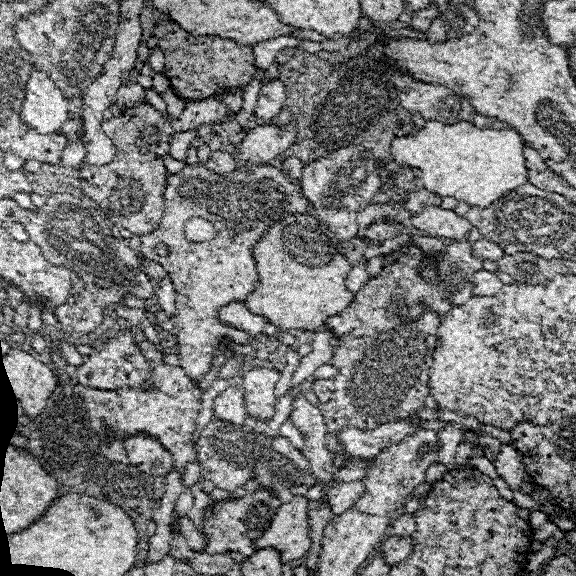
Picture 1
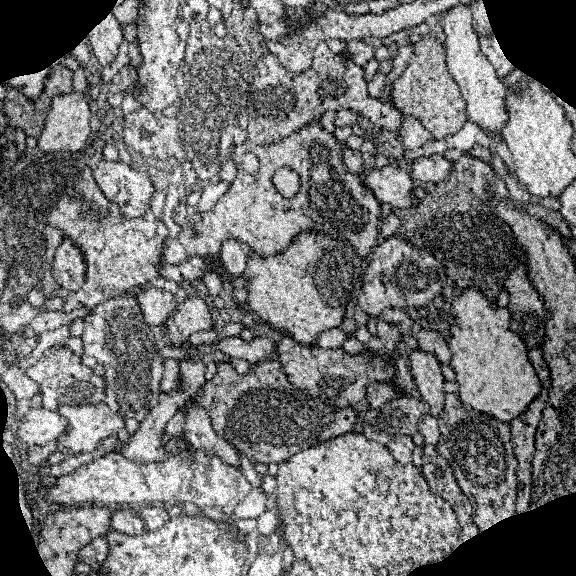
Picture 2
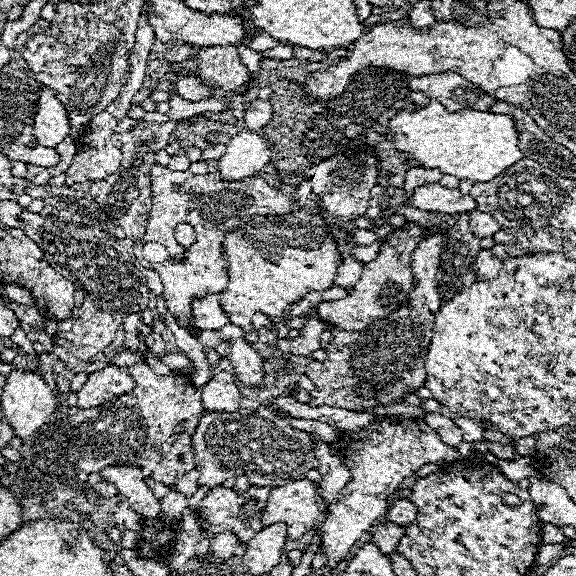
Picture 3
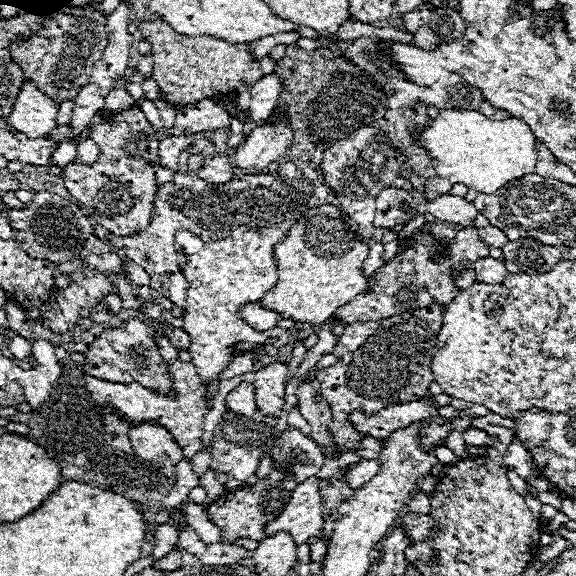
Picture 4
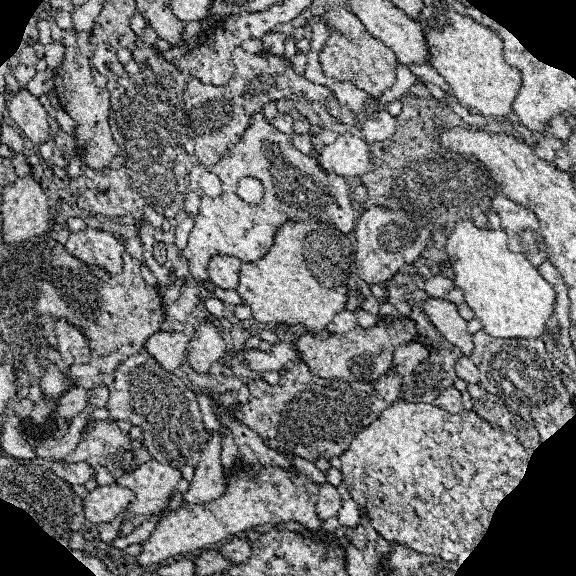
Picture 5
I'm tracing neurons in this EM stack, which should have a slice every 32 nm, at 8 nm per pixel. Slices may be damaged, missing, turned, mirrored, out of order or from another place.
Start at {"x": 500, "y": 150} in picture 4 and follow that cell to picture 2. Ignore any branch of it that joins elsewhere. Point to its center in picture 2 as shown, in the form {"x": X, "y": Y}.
{"x": 490, "y": 362}

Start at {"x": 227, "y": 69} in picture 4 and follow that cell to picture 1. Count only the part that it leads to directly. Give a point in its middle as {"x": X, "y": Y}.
{"x": 199, "y": 66}

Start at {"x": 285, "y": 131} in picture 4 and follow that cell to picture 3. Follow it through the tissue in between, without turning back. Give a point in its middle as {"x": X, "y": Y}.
{"x": 246, "y": 155}

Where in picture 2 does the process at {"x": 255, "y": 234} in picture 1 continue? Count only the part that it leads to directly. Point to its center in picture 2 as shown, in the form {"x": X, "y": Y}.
{"x": 331, "y": 200}

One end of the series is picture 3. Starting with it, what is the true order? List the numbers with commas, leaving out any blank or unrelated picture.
3, 5, 2, 1, 4

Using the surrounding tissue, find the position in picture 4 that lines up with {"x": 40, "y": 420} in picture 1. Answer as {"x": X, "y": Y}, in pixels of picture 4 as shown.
{"x": 42, "y": 409}

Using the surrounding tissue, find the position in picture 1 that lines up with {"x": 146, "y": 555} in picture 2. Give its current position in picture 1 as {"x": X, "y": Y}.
{"x": 430, "y": 555}

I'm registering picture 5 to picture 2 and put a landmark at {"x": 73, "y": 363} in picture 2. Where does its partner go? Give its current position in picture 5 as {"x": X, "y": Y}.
{"x": 112, "y": 432}

